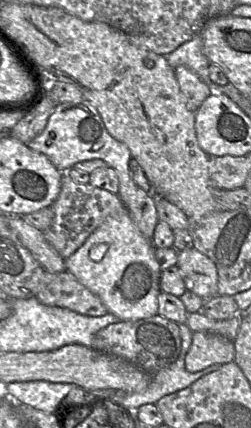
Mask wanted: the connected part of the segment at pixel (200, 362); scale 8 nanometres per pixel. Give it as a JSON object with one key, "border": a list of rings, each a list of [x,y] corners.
{"border":[[[196,331],[192,333],[192,343],[185,358],[185,368],[194,373],[213,364],[234,361],[234,342],[217,334]]]}

